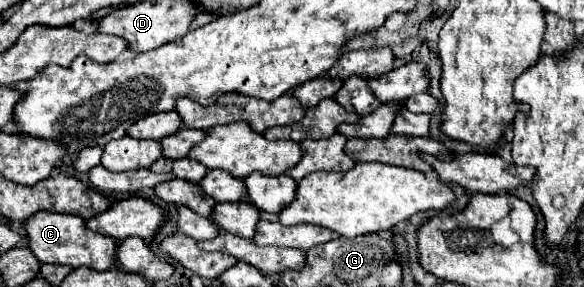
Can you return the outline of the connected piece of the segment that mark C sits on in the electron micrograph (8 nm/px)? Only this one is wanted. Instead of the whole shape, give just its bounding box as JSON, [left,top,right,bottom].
[23,213,117,271]

